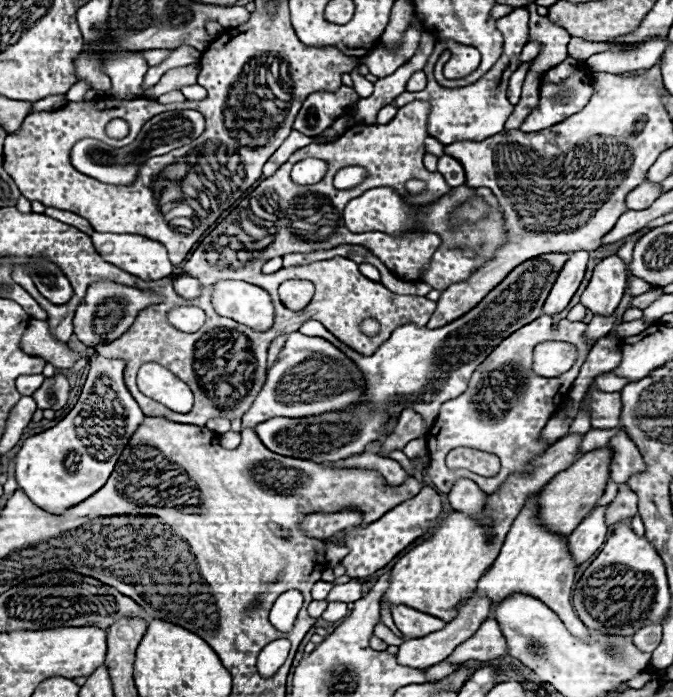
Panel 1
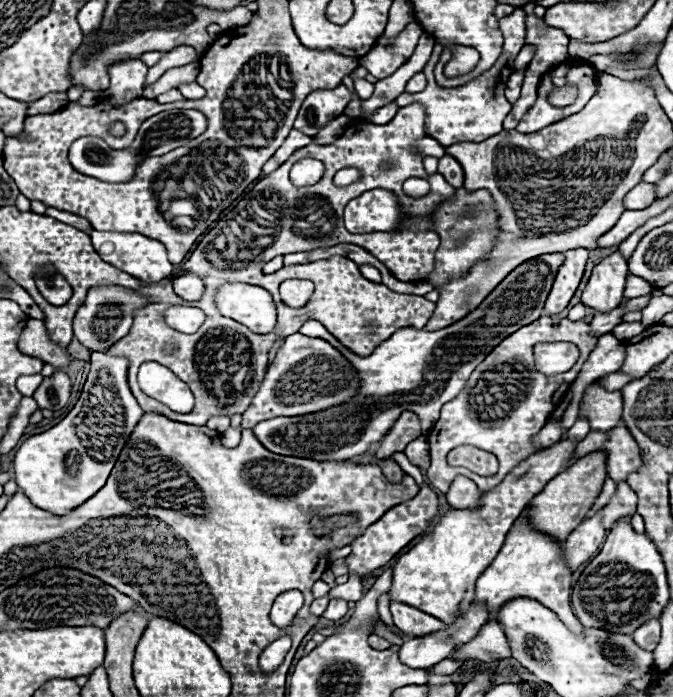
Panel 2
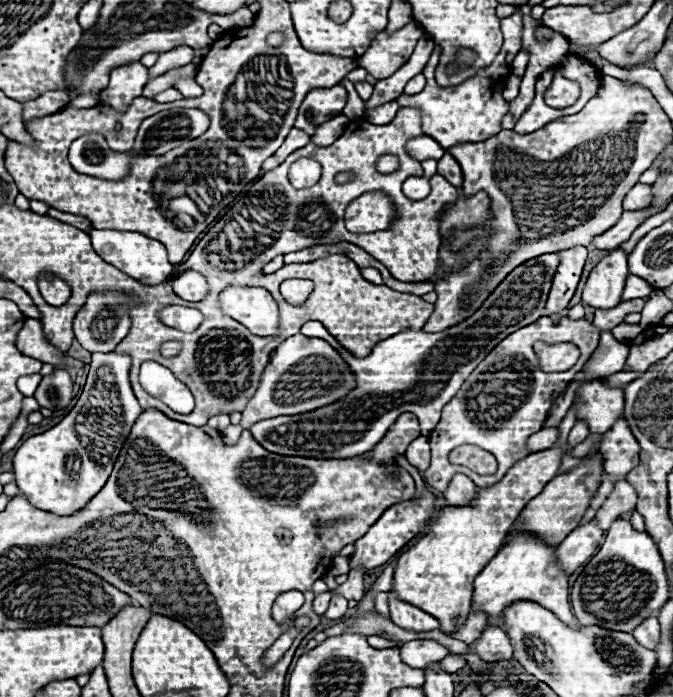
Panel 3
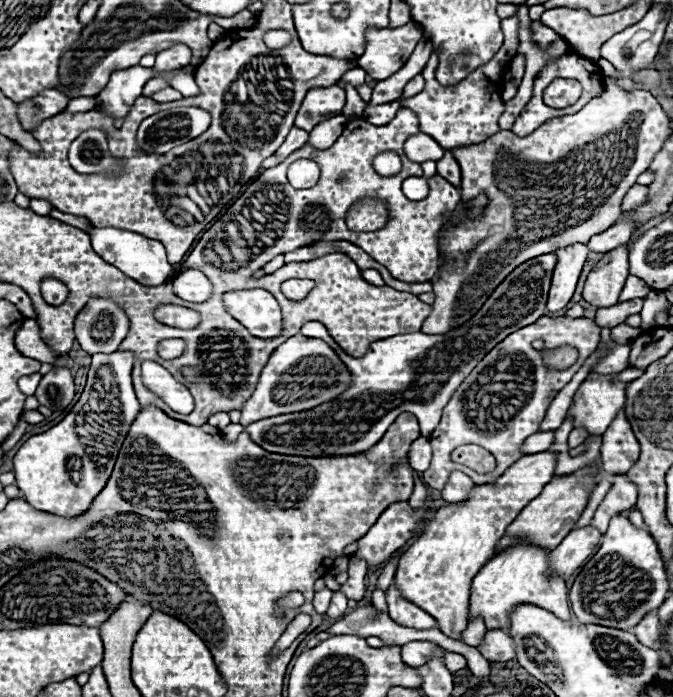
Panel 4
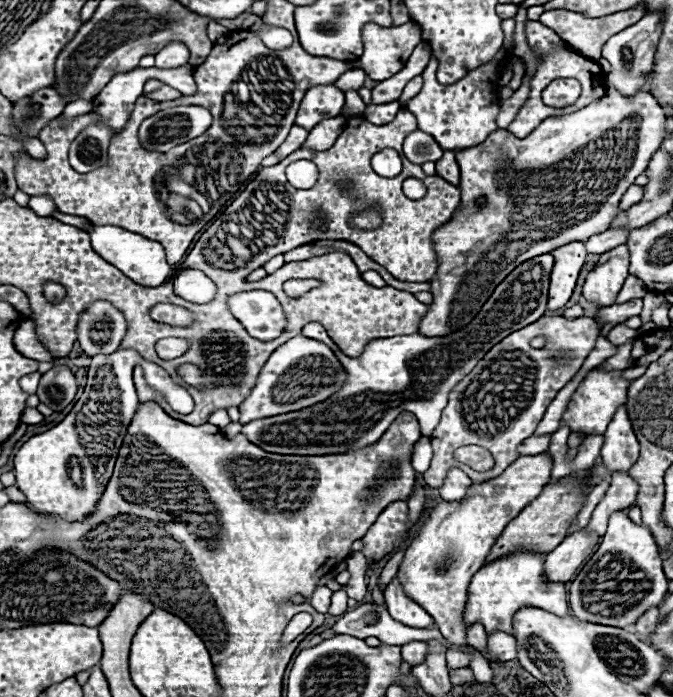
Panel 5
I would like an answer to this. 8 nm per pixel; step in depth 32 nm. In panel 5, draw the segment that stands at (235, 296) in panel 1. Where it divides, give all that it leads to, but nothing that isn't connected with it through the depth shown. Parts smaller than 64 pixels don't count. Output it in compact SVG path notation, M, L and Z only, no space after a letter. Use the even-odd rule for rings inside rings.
M266 290L236 292L226 302L228 308L232 308L234 318L240 320L248 334L258 340L274 340L286 326L280 302Z

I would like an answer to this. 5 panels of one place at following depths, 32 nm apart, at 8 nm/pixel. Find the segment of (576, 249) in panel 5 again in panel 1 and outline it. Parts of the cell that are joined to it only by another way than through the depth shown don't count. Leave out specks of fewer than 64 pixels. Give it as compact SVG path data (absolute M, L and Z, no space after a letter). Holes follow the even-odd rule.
M570 252L570 260L562 268L556 284L552 286L552 290L544 302L544 308L542 308L544 314L554 316L568 306L570 298L574 296L574 292L578 290L582 278L584 278L586 264L588 264L588 252Z

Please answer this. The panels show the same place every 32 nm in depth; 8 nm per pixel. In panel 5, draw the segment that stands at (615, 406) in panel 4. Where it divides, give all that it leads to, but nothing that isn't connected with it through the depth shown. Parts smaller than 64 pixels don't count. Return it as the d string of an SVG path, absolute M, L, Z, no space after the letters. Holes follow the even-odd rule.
M596 368L590 370L588 376L580 382L578 390L572 394L562 424L568 424L572 430L582 430L586 434L604 434L606 426L616 414L616 408L620 408L626 402L628 386L630 382L622 378L622 372L600 372Z

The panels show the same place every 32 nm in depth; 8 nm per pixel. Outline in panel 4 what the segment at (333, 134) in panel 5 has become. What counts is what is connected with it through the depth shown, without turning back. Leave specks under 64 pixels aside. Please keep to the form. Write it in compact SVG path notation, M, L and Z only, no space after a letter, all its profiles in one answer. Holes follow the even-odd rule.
M334 116L334 118L330 118L330 120L324 120L322 124L318 124L318 126L310 132L308 144L314 146L314 148L318 148L318 150L330 148L330 146L334 144L334 140L338 140L338 136L342 134L346 122L348 122L346 116Z

